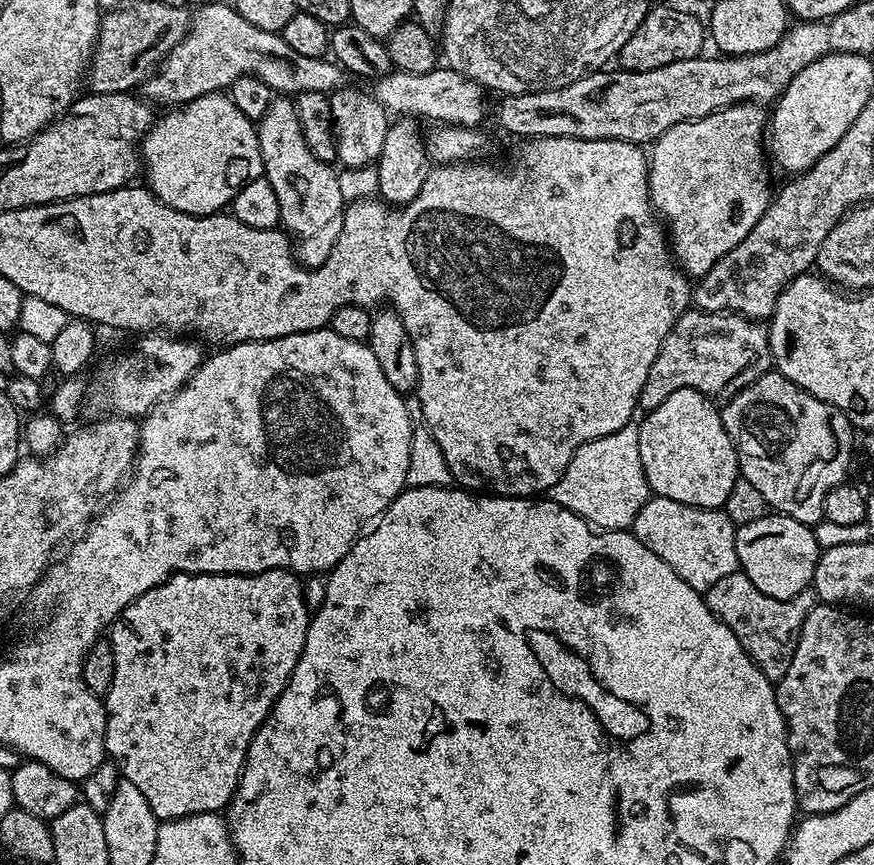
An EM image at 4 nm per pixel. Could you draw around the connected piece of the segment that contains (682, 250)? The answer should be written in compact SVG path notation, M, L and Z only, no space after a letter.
M751 102L731 104L729 108L712 112L706 118L678 122L678 126L670 126L670 130L666 130L666 134L659 136L651 145L648 156L648 197L652 200L652 207L655 208L657 217L663 221L670 233L670 247L679 267L683 268L689 277L699 278L706 275L714 266L714 262L718 262L718 258L730 254L730 250L734 250L734 246L738 246L738 242L742 242L742 238L746 238L746 234L750 234L750 230L754 230L758 218L762 218L762 214L766 214L768 204L774 195L774 188L768 185L768 168L764 165L764 156L766 160L766 125L770 120L769 113L764 111L765 109L761 105Z

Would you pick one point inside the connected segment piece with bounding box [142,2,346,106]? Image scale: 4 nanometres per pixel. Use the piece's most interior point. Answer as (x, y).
(220, 46)

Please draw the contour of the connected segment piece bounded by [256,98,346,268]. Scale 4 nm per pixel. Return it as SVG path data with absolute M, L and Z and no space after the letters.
M273 98L270 110L258 122L258 146L264 163L263 179L274 186L280 207L280 224L287 232L297 260L306 268L317 268L330 258L338 234L342 234L346 201L339 190L339 178L332 164L323 164L310 152L302 134L302 122L295 103L288 98Z

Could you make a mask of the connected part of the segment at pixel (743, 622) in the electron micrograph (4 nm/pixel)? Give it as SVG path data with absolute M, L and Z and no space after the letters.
M739 570L714 582L714 586L710 586L707 592L703 593L702 599L712 611L712 615L720 619L720 623L730 626L734 638L742 642L742 650L746 650L758 670L762 670L762 674L766 674L766 678L773 682L786 678L786 670L790 670L790 662L794 662L794 650L798 646L802 622L806 614L810 614L810 610L818 603L815 592L811 590L800 592L789 600L770 598L770 594L762 594L762 590L758 590L758 586L754 586L754 582L750 582L750 578L746 578L746 574Z

